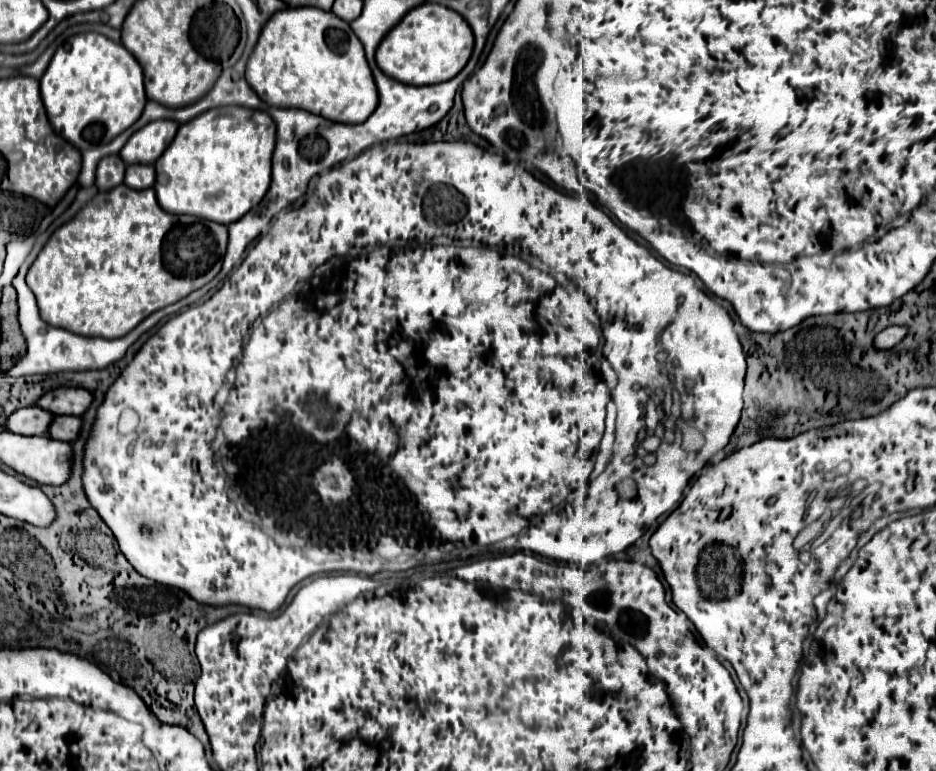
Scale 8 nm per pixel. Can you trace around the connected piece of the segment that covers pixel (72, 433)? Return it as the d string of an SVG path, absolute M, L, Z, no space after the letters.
M58 415L52 419L52 423L48 427L48 437L72 443L78 437L78 431L80 431L80 417Z

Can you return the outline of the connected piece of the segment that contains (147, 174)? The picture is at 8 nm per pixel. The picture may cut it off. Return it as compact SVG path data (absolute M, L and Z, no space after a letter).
M128 165L126 167L124 183L128 187L146 189L146 187L154 185L154 179L156 179L156 171L154 171L152 165Z

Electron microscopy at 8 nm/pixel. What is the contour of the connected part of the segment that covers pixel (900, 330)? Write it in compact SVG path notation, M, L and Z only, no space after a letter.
M890 325L890 327L886 327L884 331L880 331L880 333L876 335L874 345L876 345L878 349L890 349L890 347L898 345L898 343L906 337L906 331L908 331L908 327Z

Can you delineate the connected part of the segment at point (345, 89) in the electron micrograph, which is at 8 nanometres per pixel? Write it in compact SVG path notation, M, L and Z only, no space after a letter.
M316 7L284 9L270 17L248 59L246 81L272 107L296 107L348 125L364 123L378 105L362 43L346 21Z

